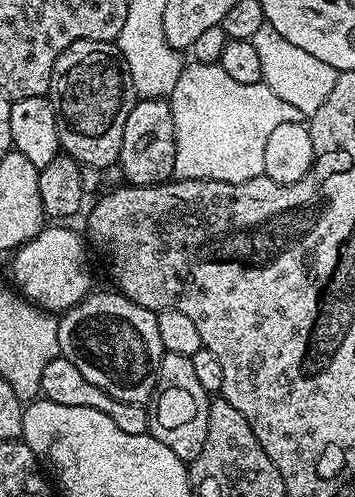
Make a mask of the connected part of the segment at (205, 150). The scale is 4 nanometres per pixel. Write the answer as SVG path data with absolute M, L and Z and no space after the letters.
M187 63L168 99L176 142L174 176L180 180L239 184L263 175L268 134L281 124L301 124L304 120L296 106L272 94L267 84L236 82L217 63Z

